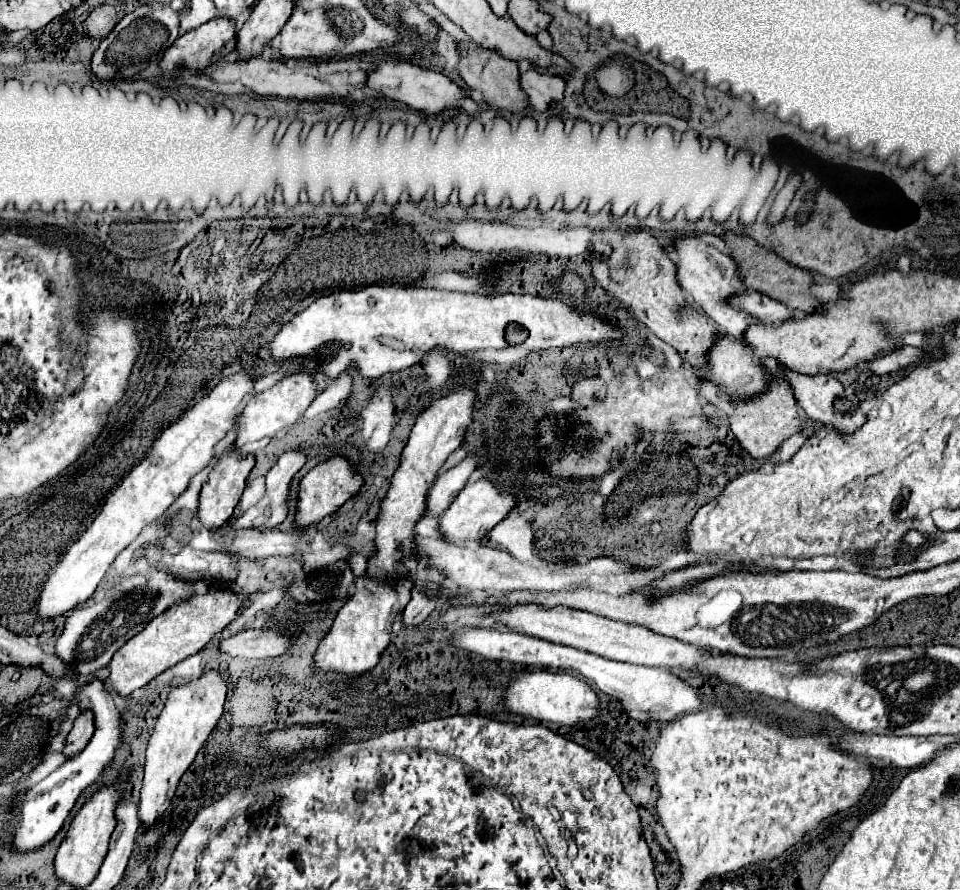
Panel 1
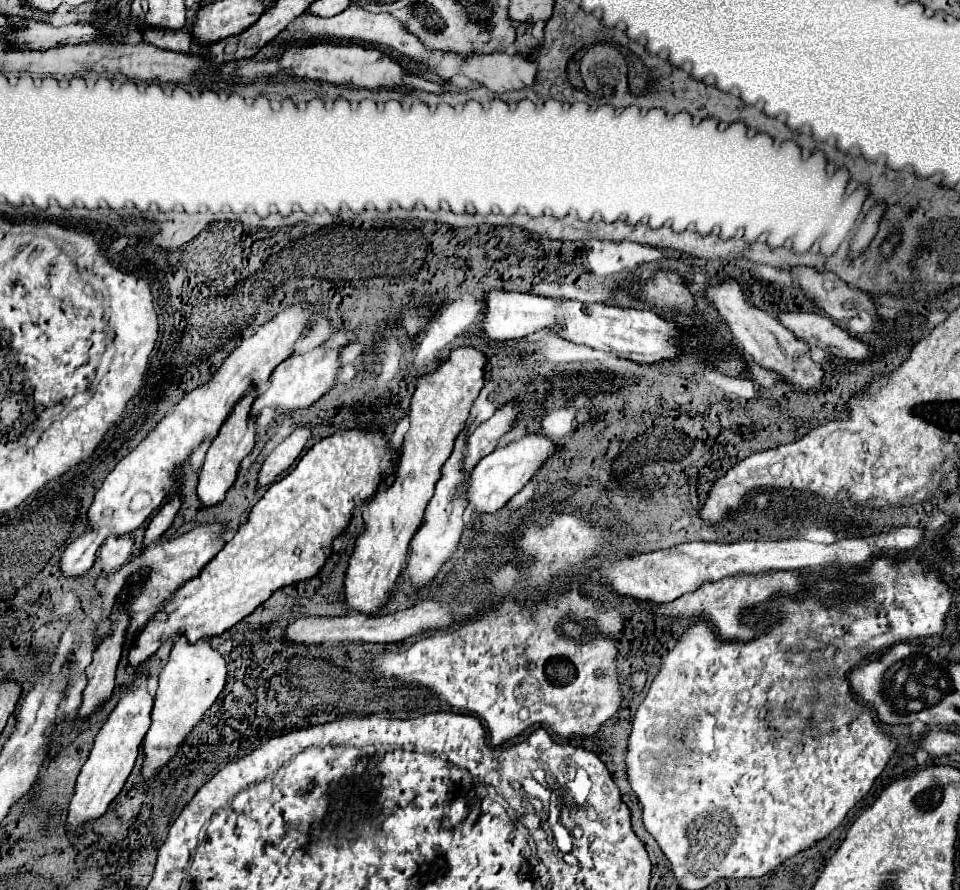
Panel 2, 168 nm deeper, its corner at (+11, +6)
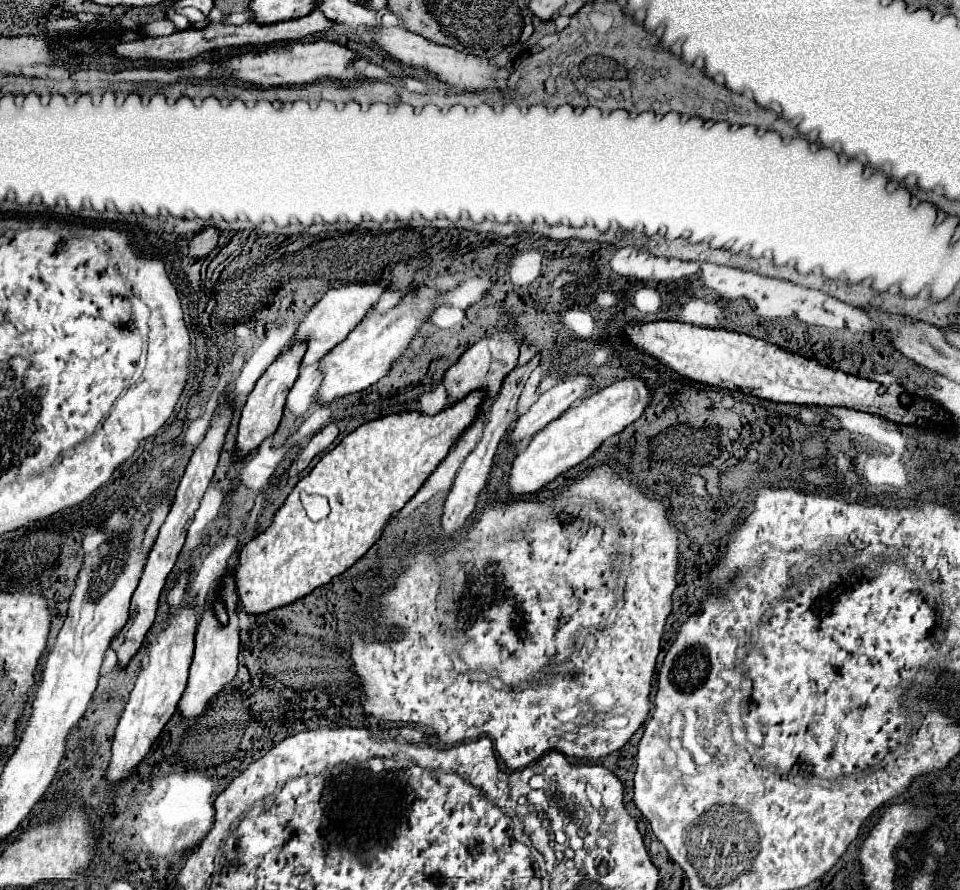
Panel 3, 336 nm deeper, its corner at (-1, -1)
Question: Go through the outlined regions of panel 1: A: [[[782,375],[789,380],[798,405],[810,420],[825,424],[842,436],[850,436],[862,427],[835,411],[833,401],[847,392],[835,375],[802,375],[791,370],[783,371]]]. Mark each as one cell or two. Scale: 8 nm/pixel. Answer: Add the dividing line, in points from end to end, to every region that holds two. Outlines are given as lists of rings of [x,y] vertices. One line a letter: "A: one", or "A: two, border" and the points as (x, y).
A: one

